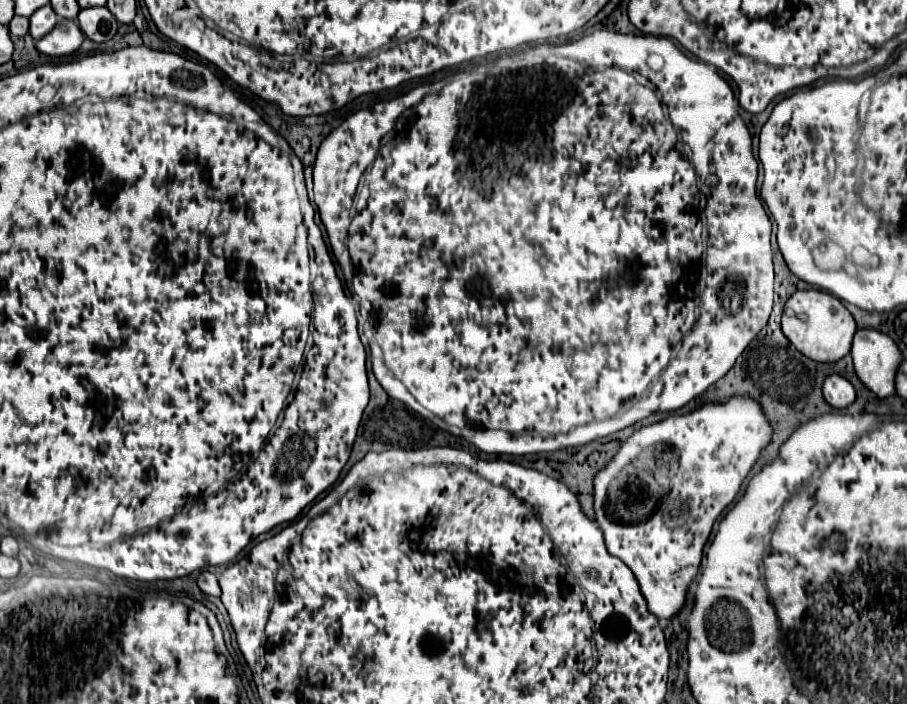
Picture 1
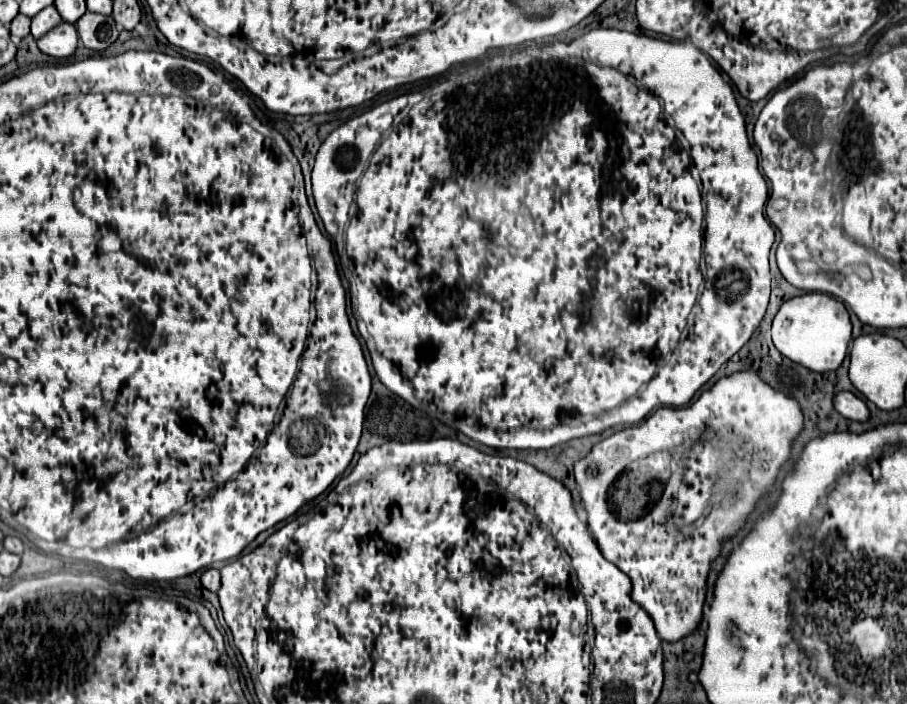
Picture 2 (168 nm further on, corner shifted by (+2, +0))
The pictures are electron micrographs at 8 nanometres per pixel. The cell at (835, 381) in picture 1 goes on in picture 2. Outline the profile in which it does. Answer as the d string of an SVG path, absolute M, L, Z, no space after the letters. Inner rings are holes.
M837 393L835 395L835 409L845 417L845 419L851 419L851 421L869 421L869 409L865 405L863 399L859 399L857 395L853 393Z

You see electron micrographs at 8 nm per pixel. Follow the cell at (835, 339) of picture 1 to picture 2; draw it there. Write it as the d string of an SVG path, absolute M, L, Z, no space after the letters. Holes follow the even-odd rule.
M805 293L785 301L773 319L773 343L791 361L819 373L835 371L851 341L851 321L845 305L831 295Z

